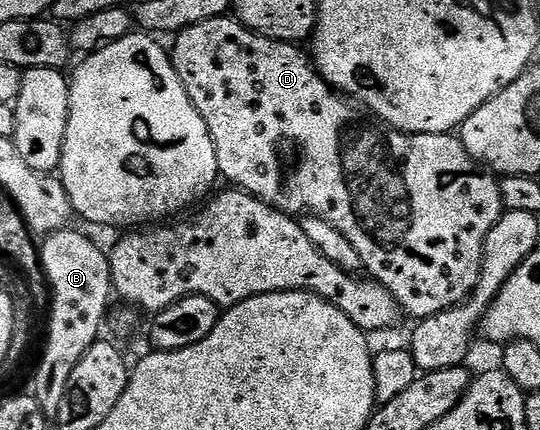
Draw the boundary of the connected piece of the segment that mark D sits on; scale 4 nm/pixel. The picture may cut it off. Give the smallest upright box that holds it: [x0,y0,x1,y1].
[170,17,505,321]

